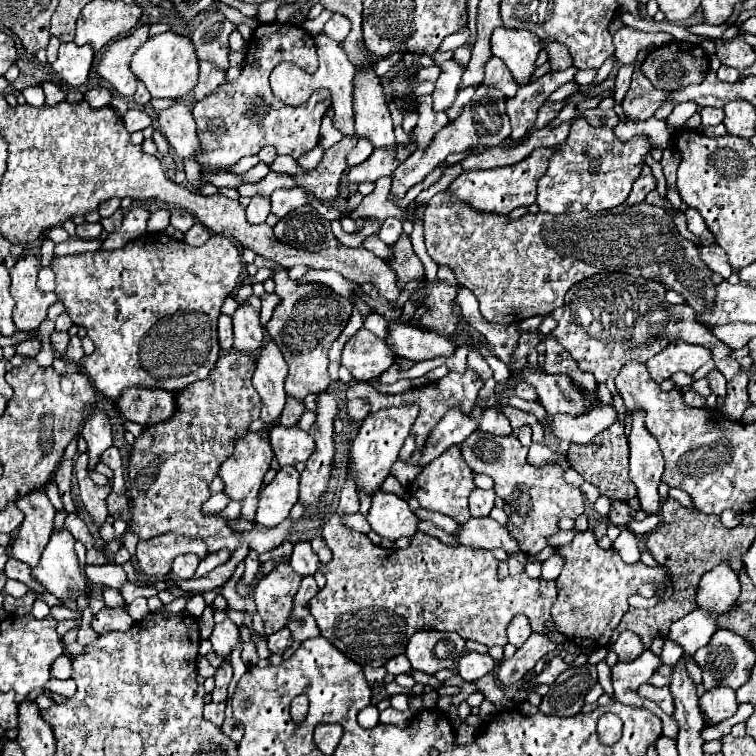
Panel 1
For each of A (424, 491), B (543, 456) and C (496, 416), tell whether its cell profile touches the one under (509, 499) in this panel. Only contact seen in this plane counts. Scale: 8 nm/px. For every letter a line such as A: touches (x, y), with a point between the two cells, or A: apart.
A: touches (465, 461)
B: touches (543, 465)
C: touches (495, 434)

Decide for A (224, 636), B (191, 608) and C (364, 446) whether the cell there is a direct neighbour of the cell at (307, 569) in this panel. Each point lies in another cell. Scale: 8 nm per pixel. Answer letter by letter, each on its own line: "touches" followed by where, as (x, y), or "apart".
A: apart
B: apart
C: apart

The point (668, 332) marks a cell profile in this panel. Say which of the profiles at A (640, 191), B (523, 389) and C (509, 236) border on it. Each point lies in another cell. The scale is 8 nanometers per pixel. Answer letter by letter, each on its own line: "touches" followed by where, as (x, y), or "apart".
A: apart
B: apart
C: touches (610, 272)

